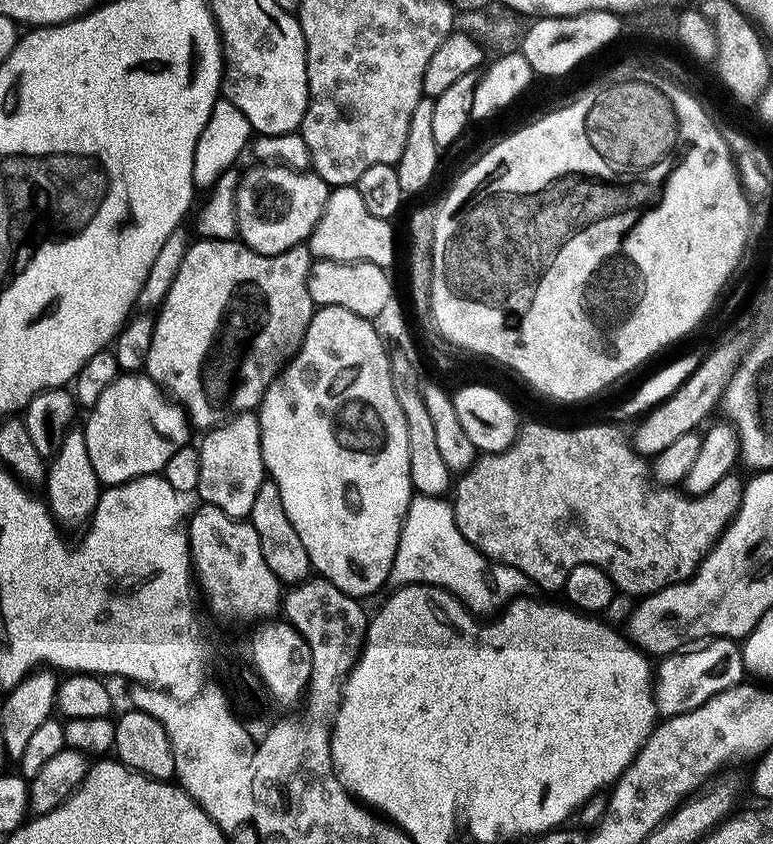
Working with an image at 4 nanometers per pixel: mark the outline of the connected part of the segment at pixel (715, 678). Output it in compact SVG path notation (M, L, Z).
M712 638L703 646L674 652L663 657L654 668L656 711L664 718L680 716L683 712L702 706L710 698L714 698L714 694L741 683L745 676L744 654L737 641Z

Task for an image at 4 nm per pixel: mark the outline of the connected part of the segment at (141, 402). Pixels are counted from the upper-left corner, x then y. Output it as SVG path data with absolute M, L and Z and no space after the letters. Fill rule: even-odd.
M147 374L117 376L113 384L102 390L102 398L98 398L98 402L87 416L88 421L82 425L86 454L90 454L90 466L94 466L94 474L98 474L100 483L104 486L125 484L127 480L137 480L139 476L163 473L166 462L170 462L174 453L189 443L190 420L185 409L169 399L165 389Z

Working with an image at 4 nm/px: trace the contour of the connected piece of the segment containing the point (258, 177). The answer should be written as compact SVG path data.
M256 166L252 173L236 188L236 230L239 239L250 250L263 256L277 256L291 248L301 247L318 226L328 201L330 185L318 174L296 171L289 166Z

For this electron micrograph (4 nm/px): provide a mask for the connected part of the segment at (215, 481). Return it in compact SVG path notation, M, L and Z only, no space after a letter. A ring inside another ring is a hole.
M249 410L239 413L223 422L217 423L215 428L207 429L203 433L204 441L198 444L200 454L200 473L196 492L199 499L210 506L218 506L235 520L251 517L254 498L258 494L258 486L266 478L264 459L262 458L262 442L260 441L260 418L255 411Z

